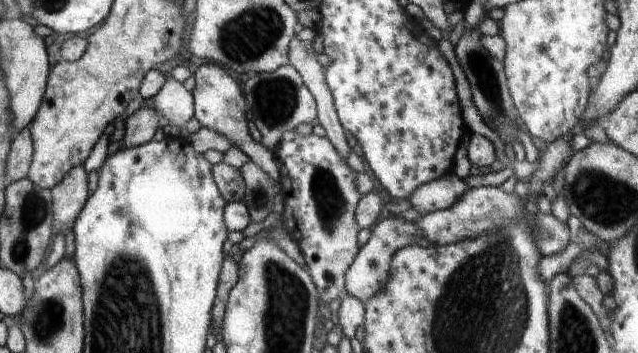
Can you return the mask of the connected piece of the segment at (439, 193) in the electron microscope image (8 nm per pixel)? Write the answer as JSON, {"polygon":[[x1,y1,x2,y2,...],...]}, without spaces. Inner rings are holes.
{"polygon":[[449,171,438,180,419,185,414,192,410,193,407,201,411,204,411,208,428,214,433,210,451,207,467,188,463,179,458,178,453,171]]}

